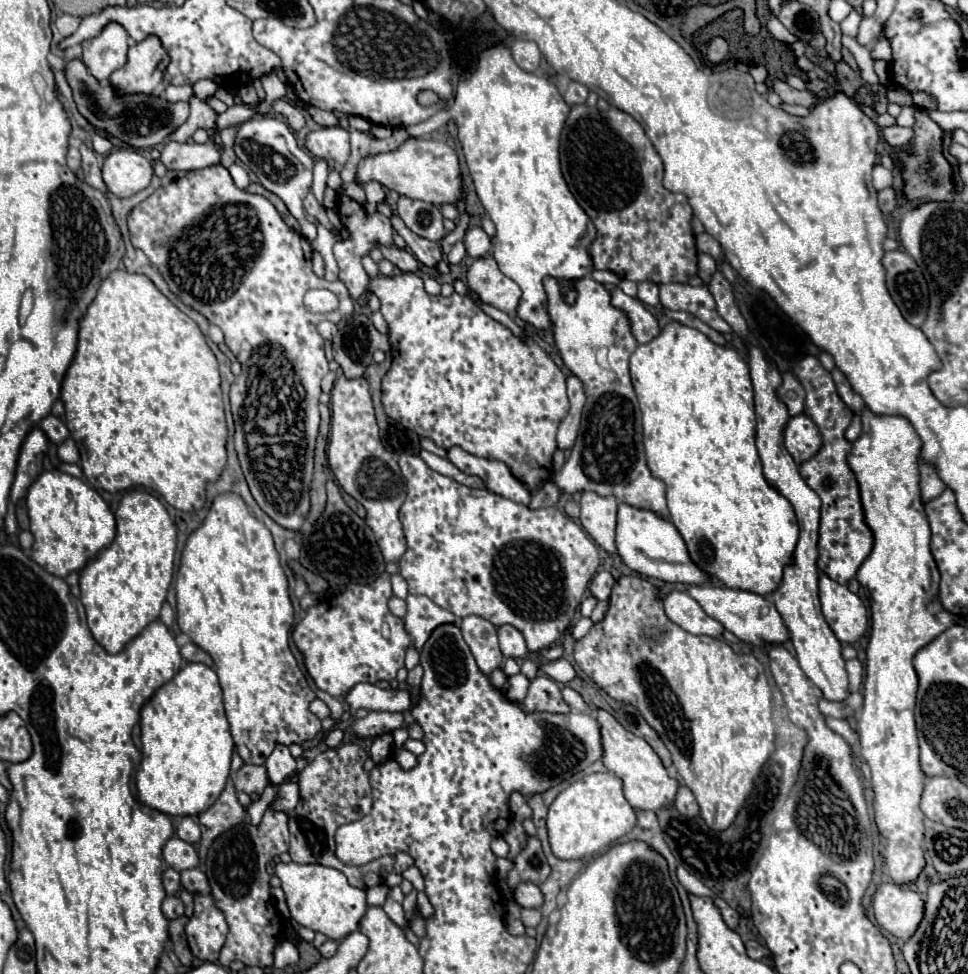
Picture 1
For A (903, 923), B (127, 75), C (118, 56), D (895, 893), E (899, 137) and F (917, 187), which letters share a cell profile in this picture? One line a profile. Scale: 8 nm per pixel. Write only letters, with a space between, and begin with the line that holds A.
A D
B
C
E
F

